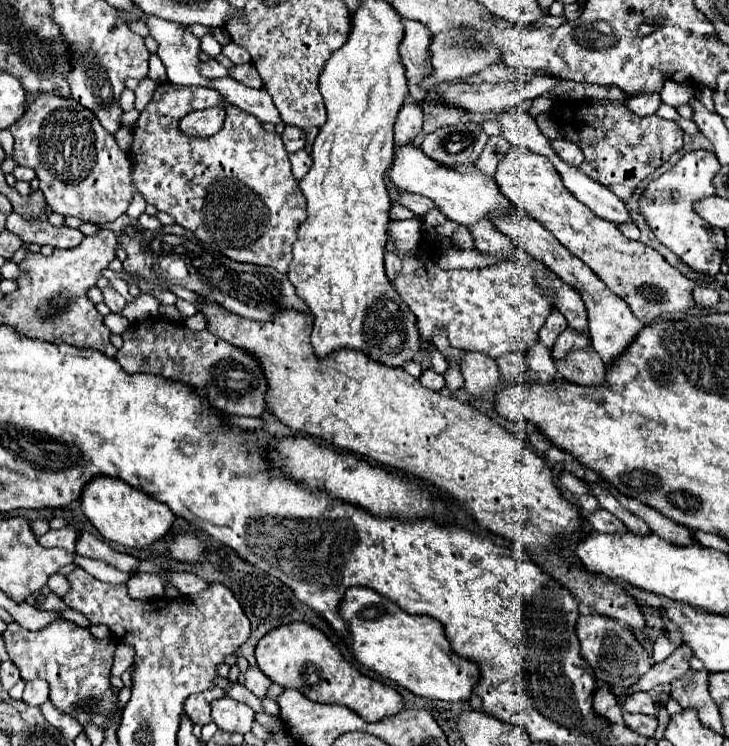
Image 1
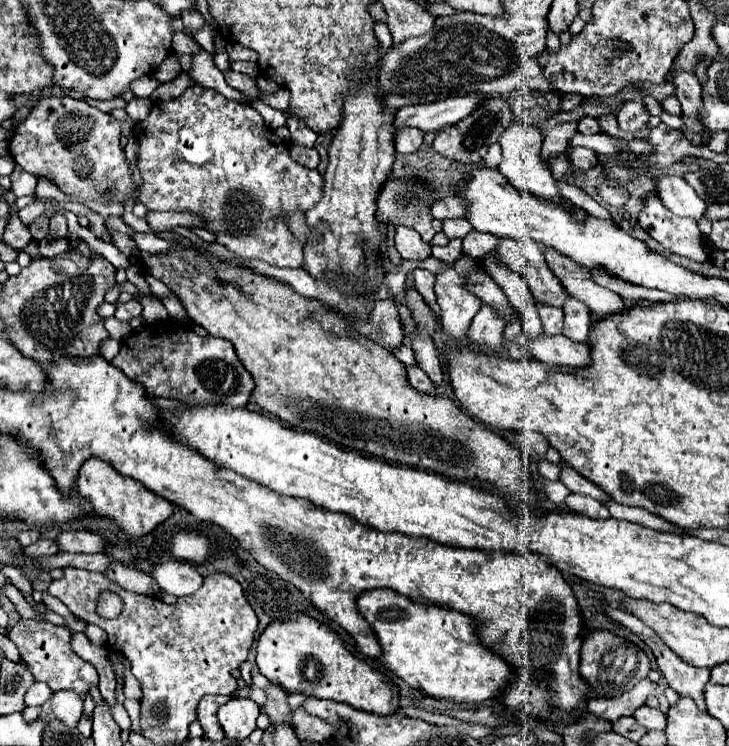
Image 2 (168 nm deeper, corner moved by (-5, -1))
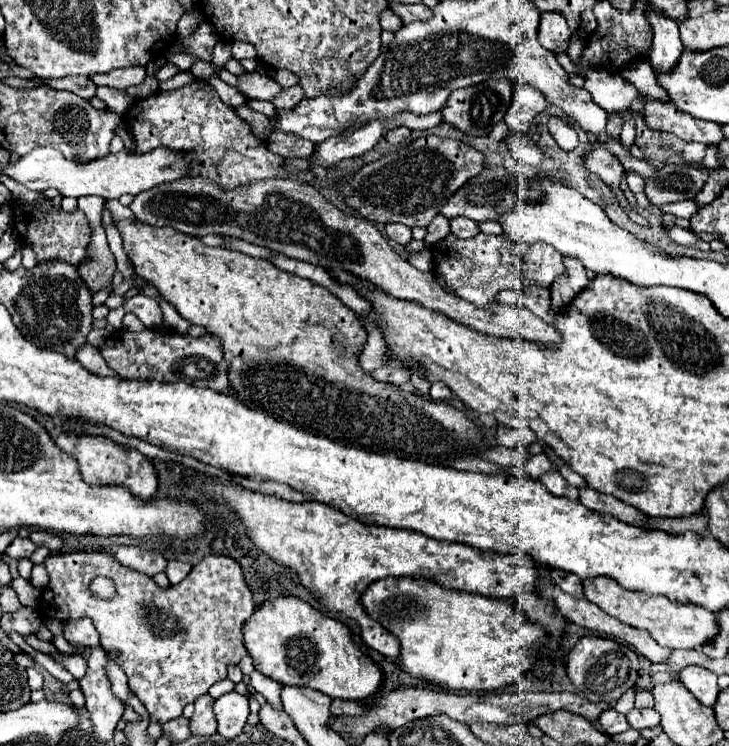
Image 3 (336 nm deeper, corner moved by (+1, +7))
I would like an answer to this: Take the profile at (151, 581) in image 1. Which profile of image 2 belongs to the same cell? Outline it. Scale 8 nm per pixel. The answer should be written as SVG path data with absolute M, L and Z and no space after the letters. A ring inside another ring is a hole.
M178 560L156 564L152 570L152 578L160 586L160 590L174 594L178 598L194 594L202 584L202 576L188 562Z

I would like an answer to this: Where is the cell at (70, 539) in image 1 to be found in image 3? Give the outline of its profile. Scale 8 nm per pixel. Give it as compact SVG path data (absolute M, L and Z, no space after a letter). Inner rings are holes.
M16 538L8 548L6 548L6 554L10 556L10 558L30 558L32 556L32 552L36 550L38 546L30 540L30 538Z

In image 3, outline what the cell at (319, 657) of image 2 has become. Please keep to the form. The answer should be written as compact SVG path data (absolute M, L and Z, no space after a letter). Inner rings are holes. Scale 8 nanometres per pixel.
M300 598L266 600L256 608L242 632L256 670L280 684L308 686L340 700L366 700L380 688L380 668L354 646L350 630L342 622L322 616Z

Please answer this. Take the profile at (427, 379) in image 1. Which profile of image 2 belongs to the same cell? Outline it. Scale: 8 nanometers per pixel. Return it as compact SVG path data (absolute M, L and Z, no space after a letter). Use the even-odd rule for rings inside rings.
M412 364L412 366L406 366L406 376L408 376L408 382L414 384L414 388L418 392L430 392L434 388L432 380L428 378L428 374L418 366L418 364Z

